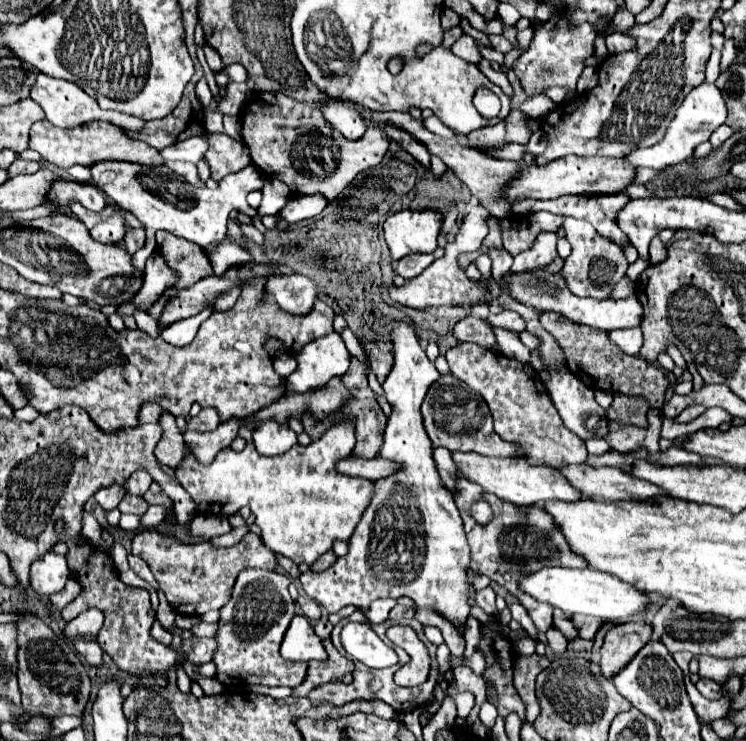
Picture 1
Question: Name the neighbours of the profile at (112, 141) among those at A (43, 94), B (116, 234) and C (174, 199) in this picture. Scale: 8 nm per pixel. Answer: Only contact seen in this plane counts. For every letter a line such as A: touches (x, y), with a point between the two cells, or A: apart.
A: touches (80, 124)
B: apart
C: touches (128, 161)

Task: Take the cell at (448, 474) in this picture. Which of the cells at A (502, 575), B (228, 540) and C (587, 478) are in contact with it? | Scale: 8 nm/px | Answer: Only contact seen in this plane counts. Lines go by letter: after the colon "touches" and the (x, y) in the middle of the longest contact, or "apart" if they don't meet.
A: touches (455, 483)
B: apart
C: apart

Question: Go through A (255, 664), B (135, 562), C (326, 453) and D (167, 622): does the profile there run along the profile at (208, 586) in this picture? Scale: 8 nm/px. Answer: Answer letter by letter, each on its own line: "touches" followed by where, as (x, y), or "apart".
A: touches (238, 576)
B: touches (148, 567)
C: touches (267, 546)
D: touches (171, 605)

